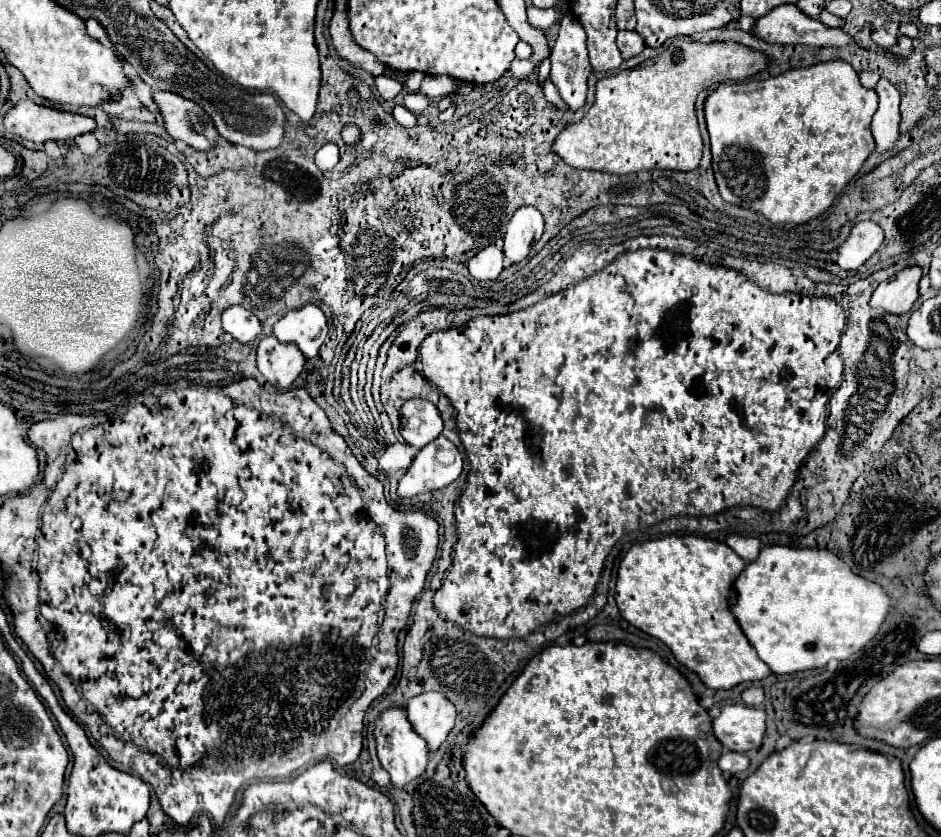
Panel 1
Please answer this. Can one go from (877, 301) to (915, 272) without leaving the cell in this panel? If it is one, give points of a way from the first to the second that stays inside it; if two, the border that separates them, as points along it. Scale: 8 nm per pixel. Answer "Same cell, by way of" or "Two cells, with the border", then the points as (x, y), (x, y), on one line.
Same cell, by way of (895, 290)

